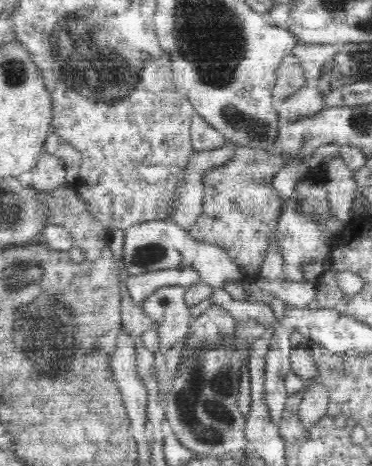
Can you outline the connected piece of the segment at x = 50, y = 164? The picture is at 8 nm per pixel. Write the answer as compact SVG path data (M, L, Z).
M45 154L32 169L32 187L39 192L47 192L67 185L63 160L55 154Z

